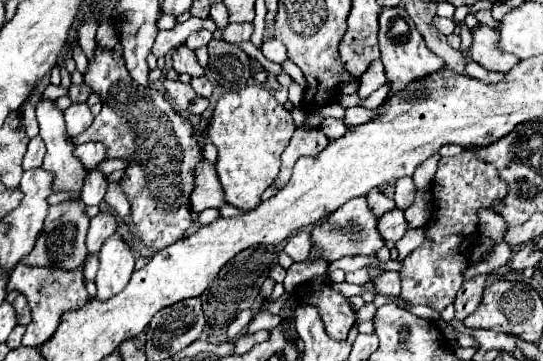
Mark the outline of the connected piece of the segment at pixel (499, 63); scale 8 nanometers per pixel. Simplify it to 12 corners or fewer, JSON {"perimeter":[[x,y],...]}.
{"perimeter":[[470,30],[466,58],[486,70],[508,72],[520,60],[496,48],[496,30]]}

